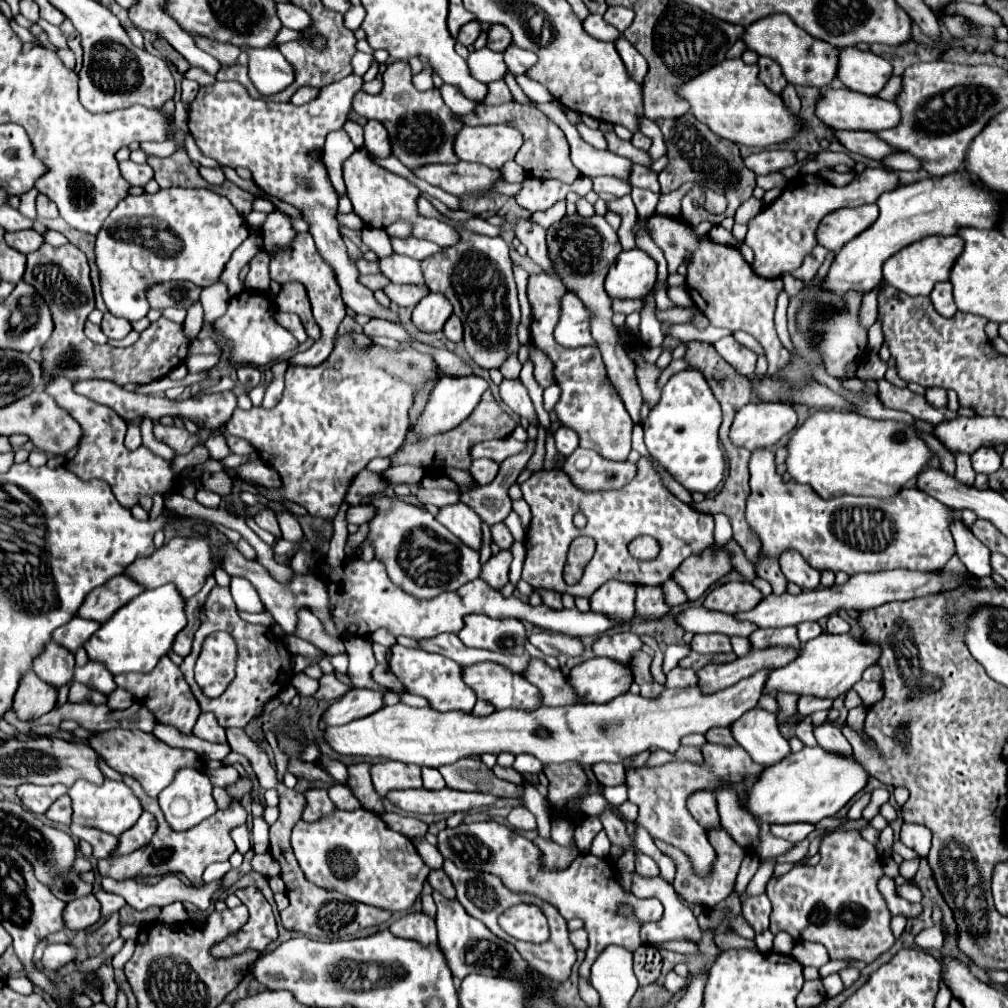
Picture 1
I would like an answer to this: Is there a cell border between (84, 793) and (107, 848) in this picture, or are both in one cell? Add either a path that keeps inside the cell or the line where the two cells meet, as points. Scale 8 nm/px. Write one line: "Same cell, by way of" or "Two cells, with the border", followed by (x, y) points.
Two cells, with the border (71, 823), (79, 824), (80, 826), (95, 828), (96, 830), (106, 832), (106, 834), (112, 834), (112, 836), (119, 837)

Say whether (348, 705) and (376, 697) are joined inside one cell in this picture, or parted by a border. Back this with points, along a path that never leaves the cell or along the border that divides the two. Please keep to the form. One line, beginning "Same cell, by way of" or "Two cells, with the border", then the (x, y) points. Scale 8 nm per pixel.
Same cell, by way of (363, 701)

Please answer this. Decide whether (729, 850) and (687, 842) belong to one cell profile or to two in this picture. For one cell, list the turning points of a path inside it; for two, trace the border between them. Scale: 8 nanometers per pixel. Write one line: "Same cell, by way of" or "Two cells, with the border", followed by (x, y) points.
Two cells, with the border (709, 875), (712, 874), (717, 854), (708, 840), (707, 831)

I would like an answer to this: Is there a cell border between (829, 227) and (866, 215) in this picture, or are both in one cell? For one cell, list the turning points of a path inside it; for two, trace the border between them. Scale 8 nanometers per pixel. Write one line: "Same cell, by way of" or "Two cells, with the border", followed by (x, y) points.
Same cell, by way of (839, 237)

